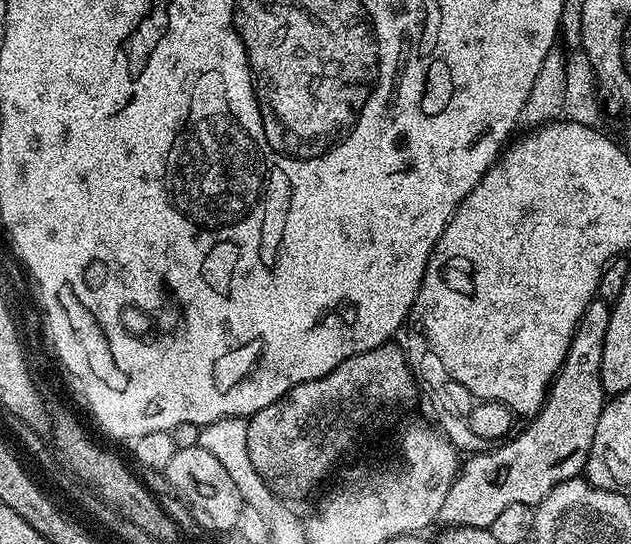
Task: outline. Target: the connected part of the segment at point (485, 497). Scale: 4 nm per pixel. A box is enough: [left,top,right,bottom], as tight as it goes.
[438,300,611,528]

